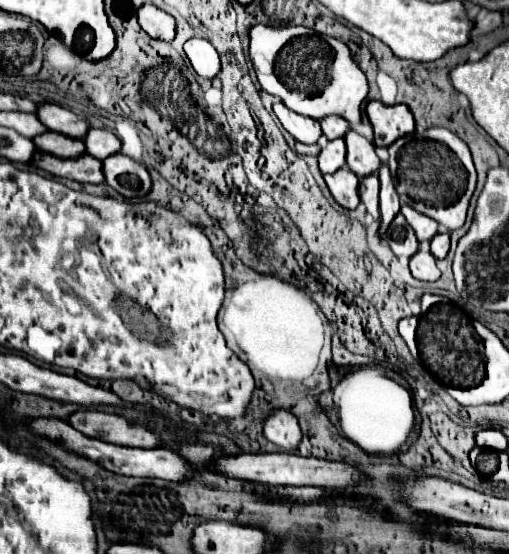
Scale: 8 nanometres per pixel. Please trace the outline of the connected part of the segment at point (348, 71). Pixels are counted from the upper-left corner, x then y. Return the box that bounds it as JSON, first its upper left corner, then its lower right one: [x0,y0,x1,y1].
[250,24,368,122]

